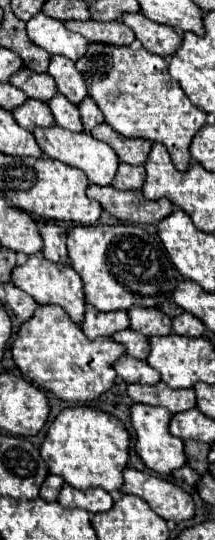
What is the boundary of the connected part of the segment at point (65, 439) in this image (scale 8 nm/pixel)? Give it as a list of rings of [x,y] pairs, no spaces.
[[[88,406],[64,408],[46,432],[40,456],[46,462],[48,472],[62,476],[72,488],[88,490],[100,486],[106,492],[112,492],[124,482],[122,470],[128,462],[128,440],[126,428],[114,416]]]

